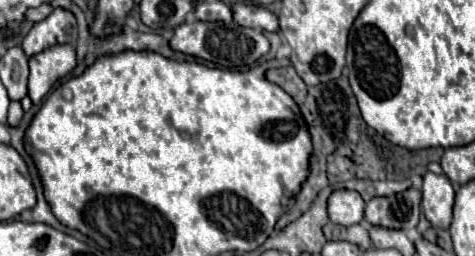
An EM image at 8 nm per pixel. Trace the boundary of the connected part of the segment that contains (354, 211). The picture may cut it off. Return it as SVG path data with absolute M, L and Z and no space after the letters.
M334 190L328 198L328 216L342 226L360 224L364 218L364 200L354 190Z

